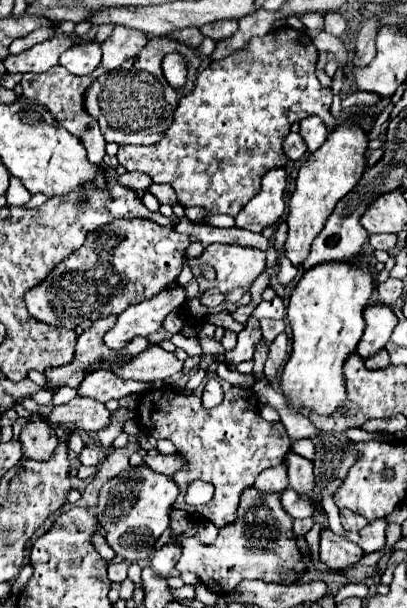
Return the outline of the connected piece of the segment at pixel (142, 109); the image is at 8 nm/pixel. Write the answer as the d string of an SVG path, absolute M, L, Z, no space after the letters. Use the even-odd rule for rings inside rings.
M154 36L148 40L148 44L140 50L140 54L128 62L124 62L124 66L120 66L114 72L102 74L100 80L96 80L96 84L92 82L92 88L88 88L86 98L84 98L84 106L88 108L88 112L98 120L100 130L106 138L106 142L116 142L120 146L152 146L156 144L164 132L170 128L172 124L172 116L176 110L176 104L180 102L182 96L186 96L188 92L192 92L194 84L198 78L198 68L200 68L202 58L198 56L198 52L194 48L188 48L186 44L176 44L174 38L168 36ZM170 52L180 52L186 56L188 60L188 82L184 90L174 90L160 68L160 62L166 54Z

